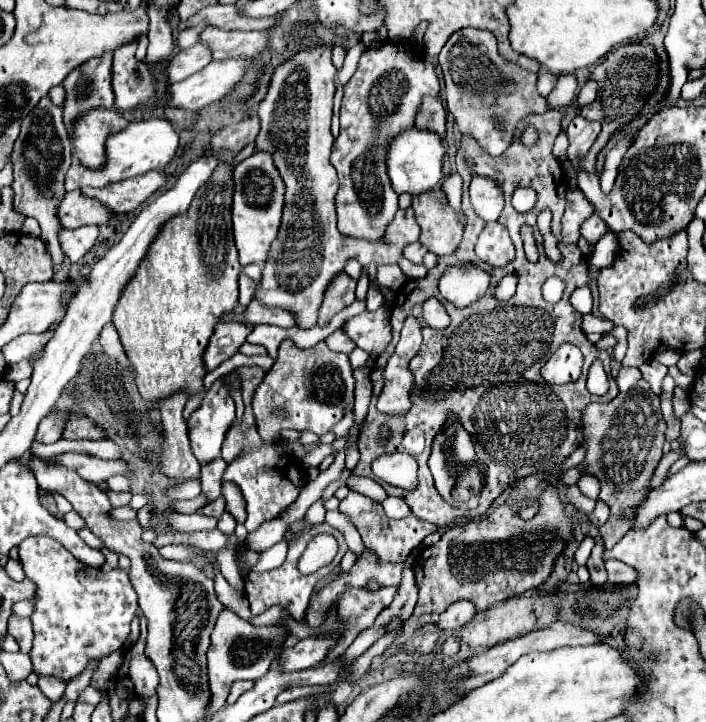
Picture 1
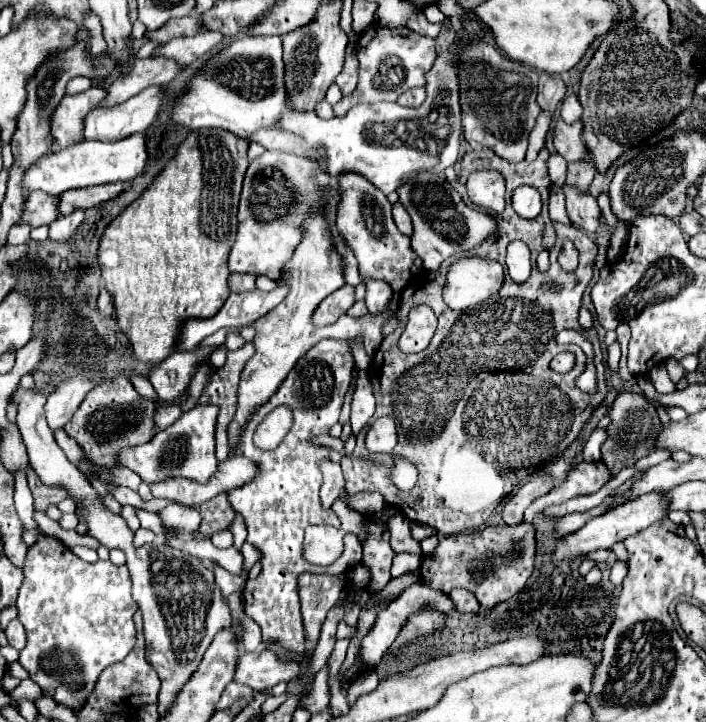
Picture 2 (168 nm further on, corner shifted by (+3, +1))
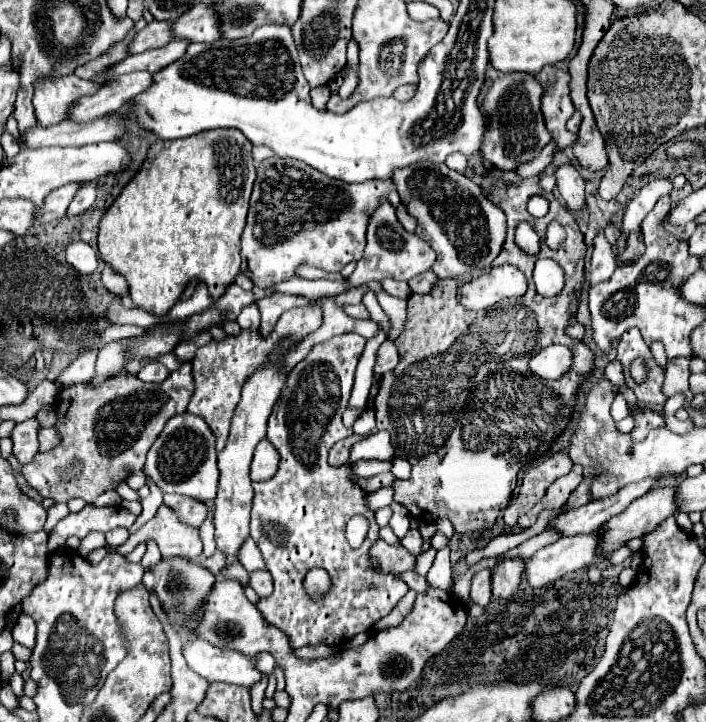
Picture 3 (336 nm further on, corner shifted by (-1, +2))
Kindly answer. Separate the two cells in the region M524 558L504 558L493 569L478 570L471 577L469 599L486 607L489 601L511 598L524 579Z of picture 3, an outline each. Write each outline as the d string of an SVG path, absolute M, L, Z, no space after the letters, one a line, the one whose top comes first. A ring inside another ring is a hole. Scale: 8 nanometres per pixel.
M504 558L491 569L492 599L504 601L511 598L524 579L524 558Z
M491 569L478 570L471 577L469 599L474 604L486 607L489 601L492 601L491 586L490 586Z

